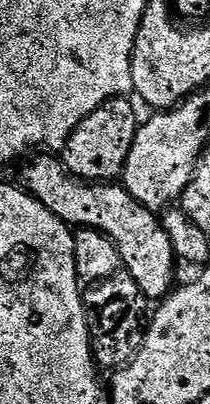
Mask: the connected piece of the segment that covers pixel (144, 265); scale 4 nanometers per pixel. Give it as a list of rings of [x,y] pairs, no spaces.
[[[40,153],[36,157],[33,163],[25,165],[20,175],[23,190],[69,227],[103,233],[119,253],[123,270],[138,281],[138,289],[142,289],[144,296],[150,301],[163,300],[173,290],[172,278],[176,275],[178,260],[161,216],[146,209],[146,205],[139,203],[123,186],[85,183],[75,179],[55,154]]]

